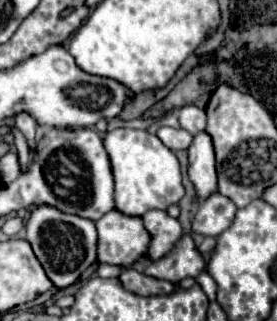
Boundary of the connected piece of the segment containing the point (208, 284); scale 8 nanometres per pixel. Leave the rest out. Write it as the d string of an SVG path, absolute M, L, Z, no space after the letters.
M203 271L203 275L199 275L195 281L197 281L197 285L205 291L205 295L213 301L213 299L215 299L215 293L217 293L217 287L215 287L215 281L211 279L211 275L209 275L207 271Z

